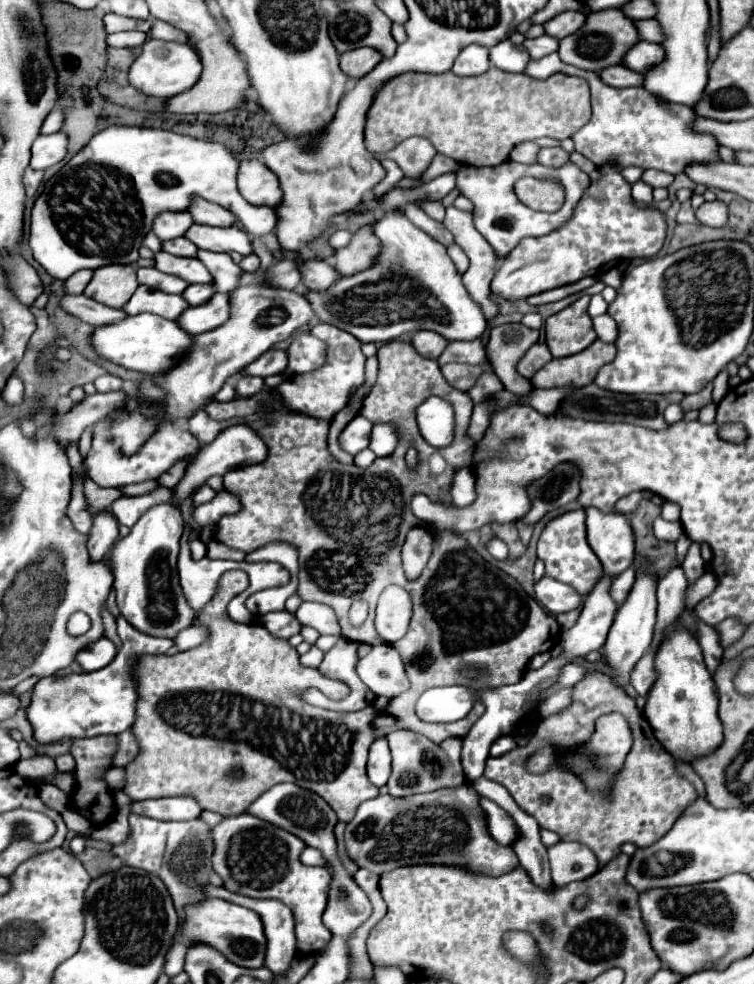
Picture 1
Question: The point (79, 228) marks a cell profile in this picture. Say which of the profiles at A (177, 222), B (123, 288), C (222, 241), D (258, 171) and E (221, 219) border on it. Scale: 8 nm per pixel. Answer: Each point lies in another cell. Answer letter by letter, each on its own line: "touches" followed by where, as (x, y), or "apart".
A: touches (166, 211)
B: touches (115, 263)
C: touches (246, 231)
D: touches (243, 196)
E: touches (215, 203)

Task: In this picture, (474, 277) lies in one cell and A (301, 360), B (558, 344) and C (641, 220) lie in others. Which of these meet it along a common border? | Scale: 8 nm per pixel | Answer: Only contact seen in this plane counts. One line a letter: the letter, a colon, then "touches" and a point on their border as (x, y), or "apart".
A: apart
B: apart
C: touches (493, 276)

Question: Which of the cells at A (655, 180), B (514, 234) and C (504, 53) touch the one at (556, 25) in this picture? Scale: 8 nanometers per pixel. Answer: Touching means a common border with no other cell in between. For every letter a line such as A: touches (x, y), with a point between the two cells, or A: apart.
A: apart
B: apart
C: apart

